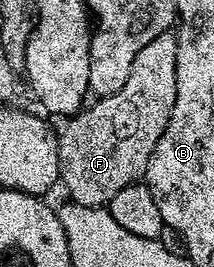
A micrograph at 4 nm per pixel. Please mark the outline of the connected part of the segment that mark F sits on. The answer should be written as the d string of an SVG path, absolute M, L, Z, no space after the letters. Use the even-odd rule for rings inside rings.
M166 35L156 38L148 43L148 47L144 47L144 51L140 51L140 55L136 55L136 63L132 63L132 75L128 75L128 83L124 83L121 91L116 91L116 95L111 97L95 100L94 106L91 104L85 111L65 122L66 130L58 141L58 169L62 172L62 181L70 192L69 200L73 204L89 209L105 209L122 191L145 178L148 163L156 151L156 143L160 143L164 131L168 131L168 123L176 107L178 43L168 38Z

